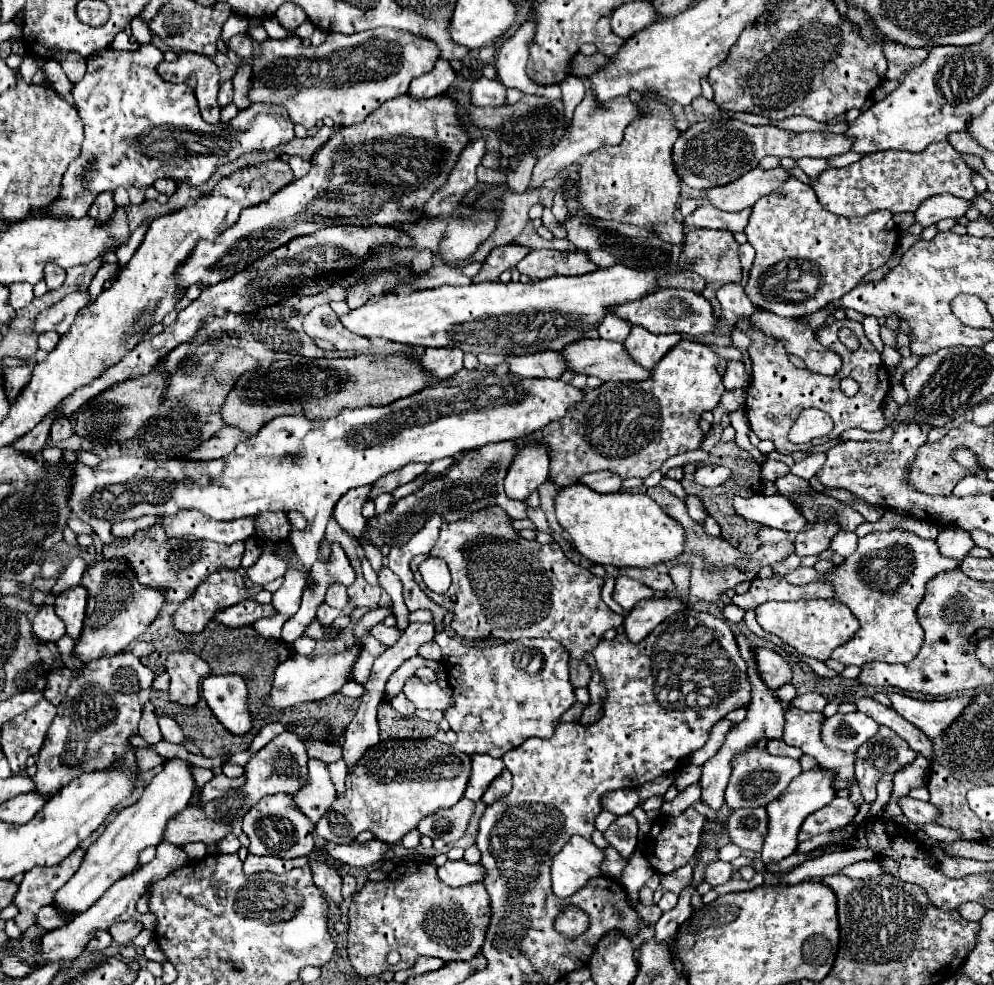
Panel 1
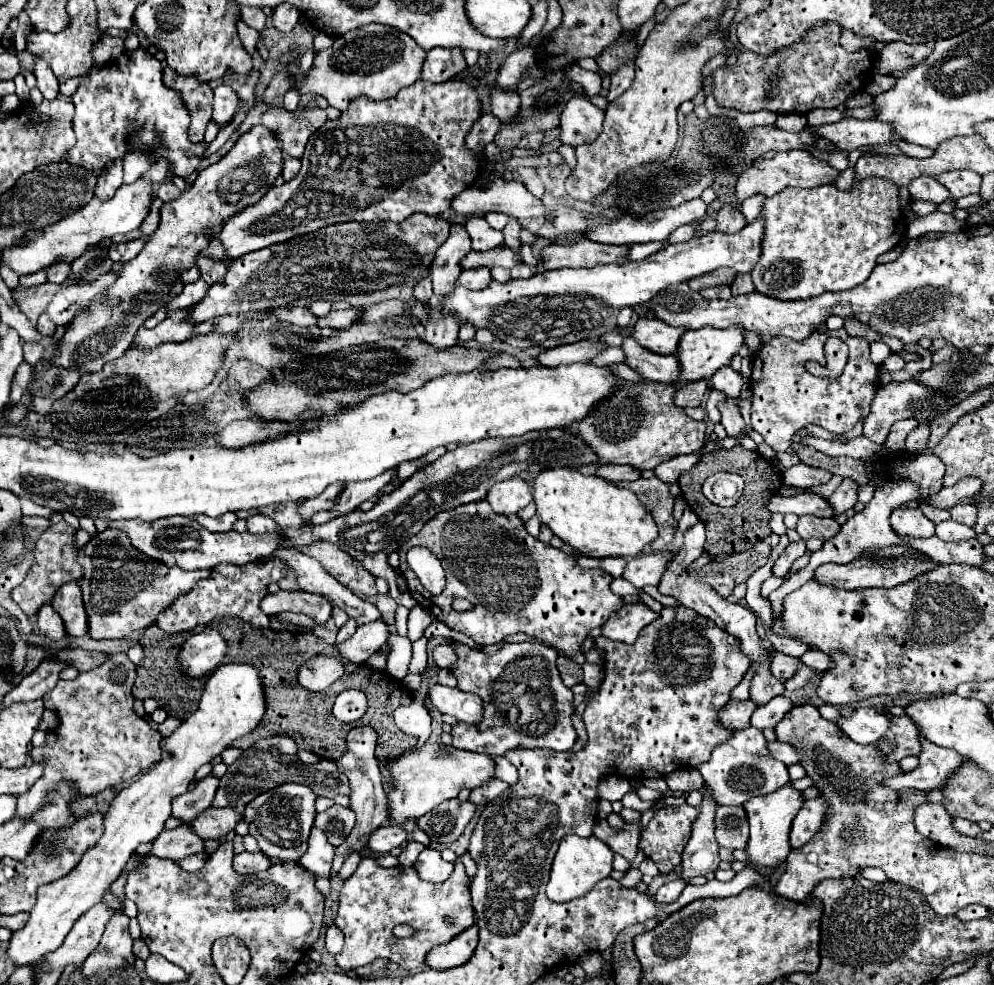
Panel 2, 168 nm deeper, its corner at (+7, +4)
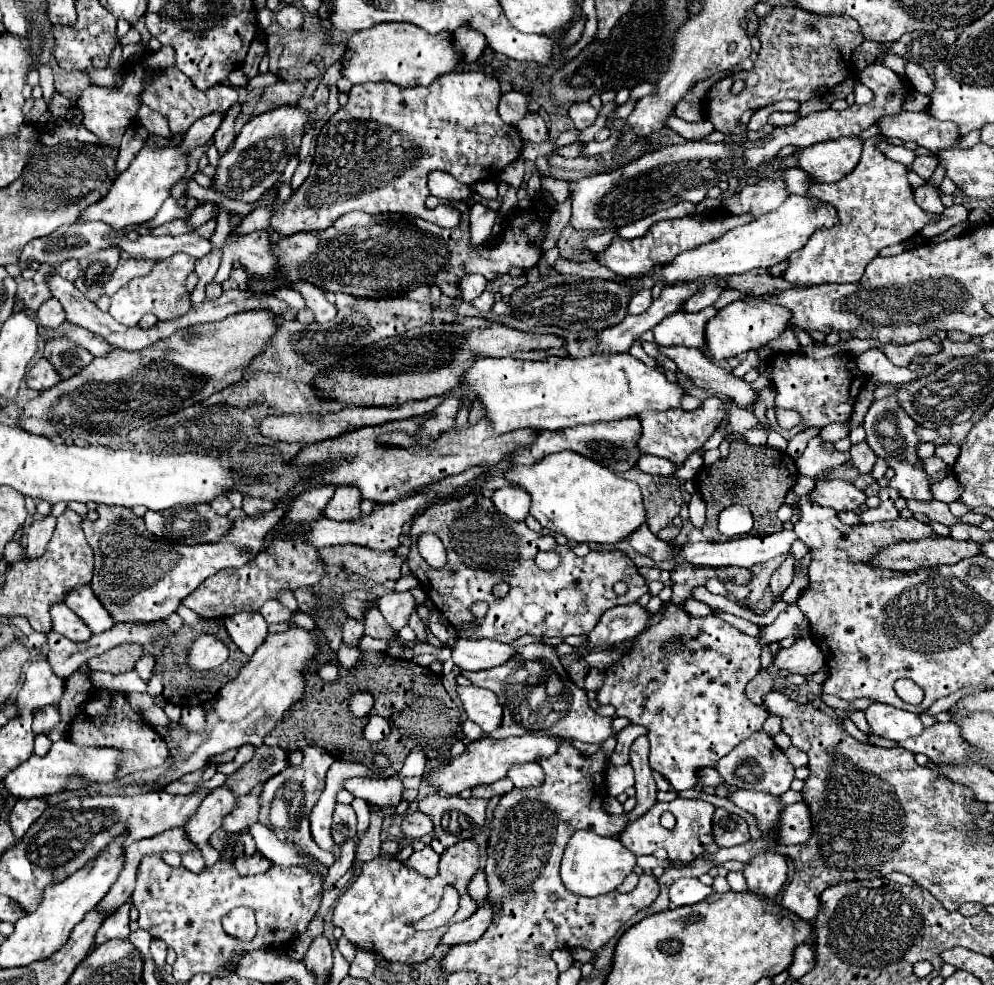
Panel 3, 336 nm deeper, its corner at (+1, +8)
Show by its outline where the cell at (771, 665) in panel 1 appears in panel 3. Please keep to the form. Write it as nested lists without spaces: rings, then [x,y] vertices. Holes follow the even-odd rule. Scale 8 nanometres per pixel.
[[[797,639],[789,649],[779,649],[775,661],[777,667],[789,669],[791,673],[813,675],[825,669],[825,659],[813,639]]]

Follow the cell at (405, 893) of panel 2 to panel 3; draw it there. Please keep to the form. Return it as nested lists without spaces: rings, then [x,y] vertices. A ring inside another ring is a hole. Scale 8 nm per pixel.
[[[471,839],[448,847],[441,854],[439,872],[431,879],[419,875],[415,869],[405,867],[395,857],[379,855],[373,861],[363,863],[361,875],[339,897],[333,909],[333,925],[341,927],[343,935],[353,945],[365,951],[381,953],[391,963],[417,965],[421,961],[427,961],[433,955],[435,945],[439,945],[441,937],[445,935],[445,927],[437,931],[407,931],[407,925],[433,913],[439,907],[443,889],[447,885],[455,887],[461,895],[461,903],[459,903],[461,907],[453,915],[451,923],[471,917],[479,905],[469,897],[467,883],[477,871],[479,871],[479,845]]]

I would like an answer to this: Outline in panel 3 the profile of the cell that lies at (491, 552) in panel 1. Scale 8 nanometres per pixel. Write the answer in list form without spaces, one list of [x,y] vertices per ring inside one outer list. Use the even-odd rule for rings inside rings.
[[[467,493],[429,505],[421,515],[413,519],[411,539],[413,545],[407,557],[411,573],[419,579],[419,587],[427,593],[427,597],[463,639],[489,637],[499,639],[501,643],[513,643],[521,635],[587,635],[587,631],[595,627],[595,623],[607,609],[635,603],[649,591],[645,579],[639,575],[635,563],[627,557],[627,553],[617,549],[603,549],[591,551],[585,557],[577,557],[569,545],[559,545],[553,535],[535,533],[525,523],[511,523],[511,519],[499,513],[493,501],[481,493]],[[425,531],[439,535],[447,549],[447,565],[443,569],[429,567],[415,547],[419,535]],[[549,549],[561,553],[561,565],[551,573],[541,571],[535,565],[535,555]],[[501,581],[509,583],[511,591],[505,599],[495,599],[491,591]],[[617,581],[625,581],[629,585],[629,591],[625,595],[615,595],[613,585]],[[477,601],[485,601],[489,609],[487,615],[479,619],[479,629],[467,631],[463,629],[463,623],[475,621],[469,607]]]

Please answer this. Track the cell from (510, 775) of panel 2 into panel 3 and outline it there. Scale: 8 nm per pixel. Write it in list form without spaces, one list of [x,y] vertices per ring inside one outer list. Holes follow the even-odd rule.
[[[527,763],[523,767],[511,767],[507,777],[515,783],[515,787],[537,787],[545,781],[545,773],[539,763]]]

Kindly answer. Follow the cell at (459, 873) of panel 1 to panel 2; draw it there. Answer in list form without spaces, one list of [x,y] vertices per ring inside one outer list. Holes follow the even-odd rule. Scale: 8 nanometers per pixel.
[[[423,849],[415,861],[415,867],[417,867],[421,879],[425,879],[429,883],[443,883],[449,879],[455,865],[449,861],[443,861],[439,851]]]

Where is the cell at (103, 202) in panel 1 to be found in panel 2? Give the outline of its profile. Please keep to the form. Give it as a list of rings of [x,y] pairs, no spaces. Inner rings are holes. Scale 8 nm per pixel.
[[[113,161],[99,175],[95,185],[95,197],[101,201],[109,199],[117,191],[117,187],[121,187],[121,183],[123,183],[123,161]]]

